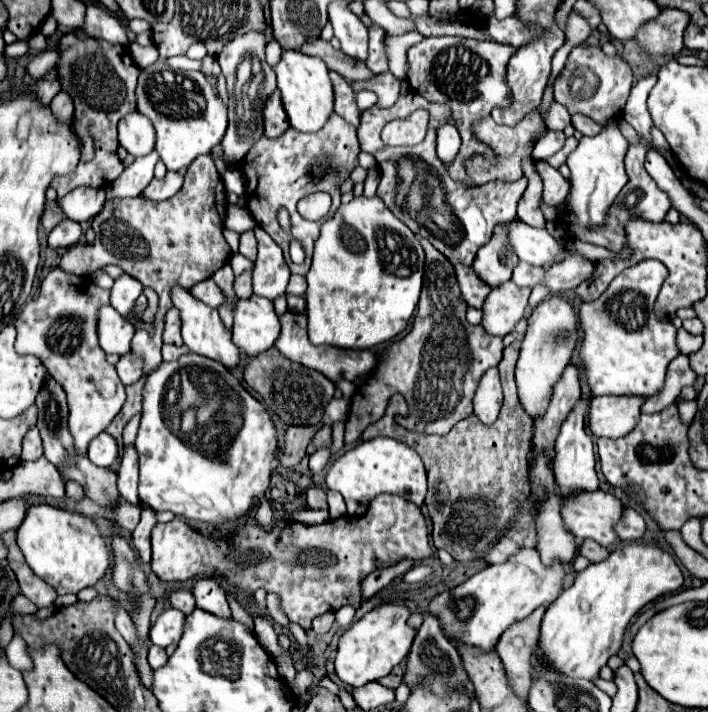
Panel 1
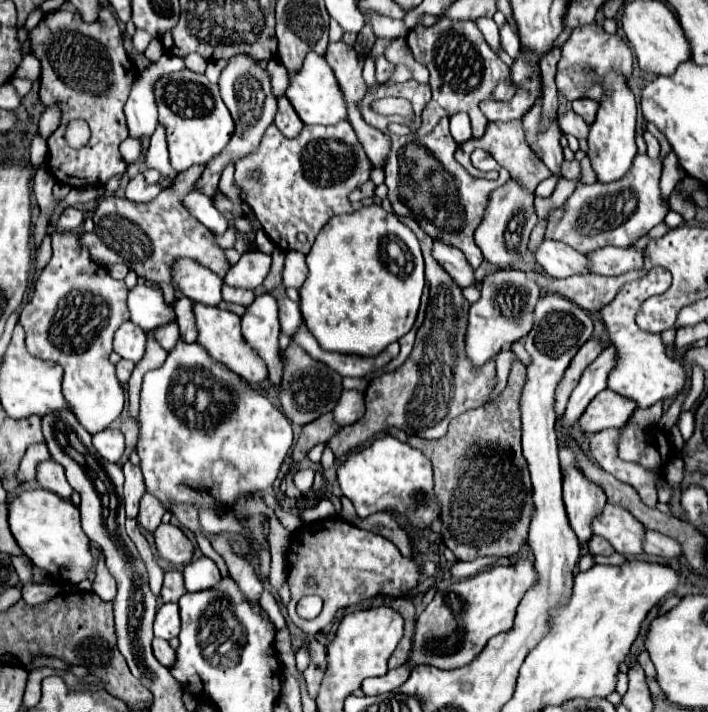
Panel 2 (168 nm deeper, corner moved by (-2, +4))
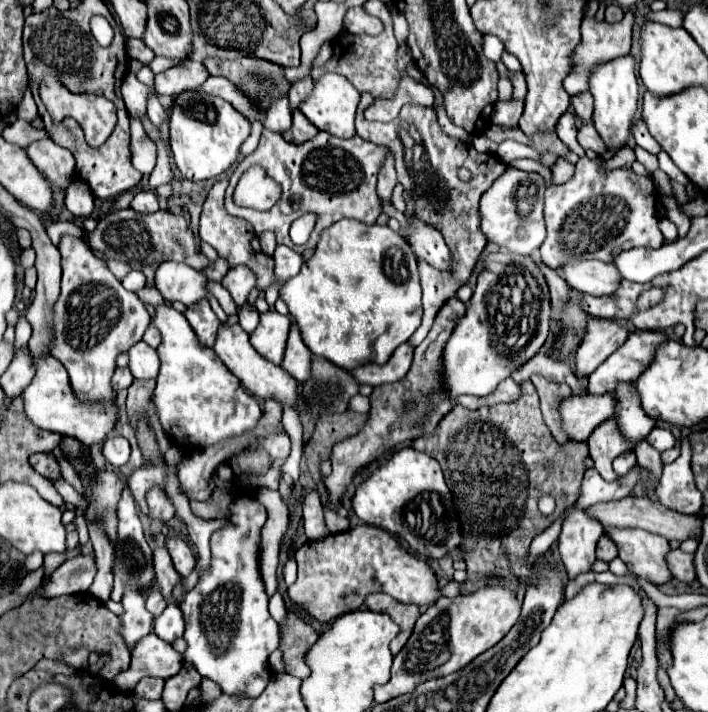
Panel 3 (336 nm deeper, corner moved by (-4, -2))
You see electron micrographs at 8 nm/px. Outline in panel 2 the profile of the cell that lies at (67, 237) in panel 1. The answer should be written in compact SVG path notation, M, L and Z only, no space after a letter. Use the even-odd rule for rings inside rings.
M66 208L56 220L58 232L76 232L84 224L84 214L78 208Z

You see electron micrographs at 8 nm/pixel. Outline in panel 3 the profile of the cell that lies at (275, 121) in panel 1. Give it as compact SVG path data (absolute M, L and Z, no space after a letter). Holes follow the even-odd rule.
M296 110L292 114L292 118L294 118L292 128L282 134L284 140L294 142L294 144L300 144L300 142L306 142L306 140L310 140L310 138L314 138L318 134L318 128L312 122L308 122L306 116L300 110Z

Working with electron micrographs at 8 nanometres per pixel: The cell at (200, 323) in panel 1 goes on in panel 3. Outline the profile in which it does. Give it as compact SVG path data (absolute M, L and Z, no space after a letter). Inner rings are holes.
M234 324L234 326L220 326L218 330L218 338L216 338L216 344L214 344L214 350L218 354L218 358L228 366L228 370L240 378L242 386L254 394L256 398L262 398L262 400L276 400L280 402L282 406L290 406L290 408L296 408L298 400L300 400L300 394L298 394L298 384L296 380L284 372L280 366L264 360L250 344L248 340L248 334L240 328L240 324Z

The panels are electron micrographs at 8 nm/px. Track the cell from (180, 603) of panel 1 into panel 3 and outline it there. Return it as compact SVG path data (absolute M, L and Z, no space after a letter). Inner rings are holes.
M156 548L154 550L154 568L156 568L156 580L160 586L160 592L166 600L172 598L172 588L180 580L180 574L172 566L170 554L166 548Z

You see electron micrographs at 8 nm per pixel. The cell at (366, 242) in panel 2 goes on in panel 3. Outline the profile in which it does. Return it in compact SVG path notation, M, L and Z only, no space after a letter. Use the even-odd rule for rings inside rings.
M340 220L326 228L314 256L304 262L294 278L282 284L278 298L286 302L308 350L344 370L354 370L364 364L386 364L392 352L416 332L422 320L420 276L410 244L388 226L366 226L356 220Z

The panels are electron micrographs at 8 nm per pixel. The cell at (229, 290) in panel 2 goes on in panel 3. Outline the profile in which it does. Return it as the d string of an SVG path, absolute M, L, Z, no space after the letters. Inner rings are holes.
M210 280L206 288L208 288L208 292L210 292L210 294L214 294L214 296L216 296L216 300L220 302L220 306L224 308L224 312L226 312L226 314L236 314L236 312L238 312L238 308L236 308L236 304L234 304L232 296L228 294L228 290L226 290L220 282L212 282L212 280Z

